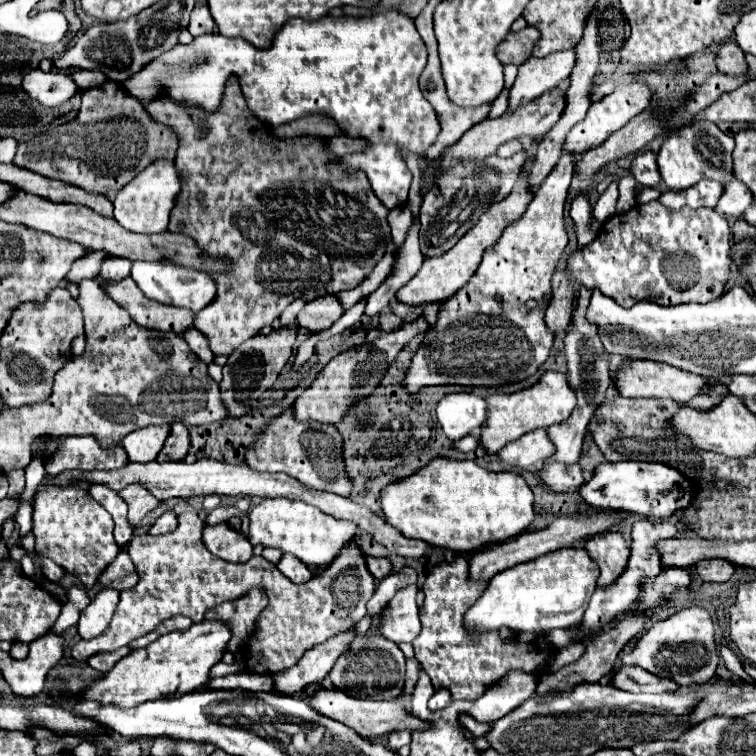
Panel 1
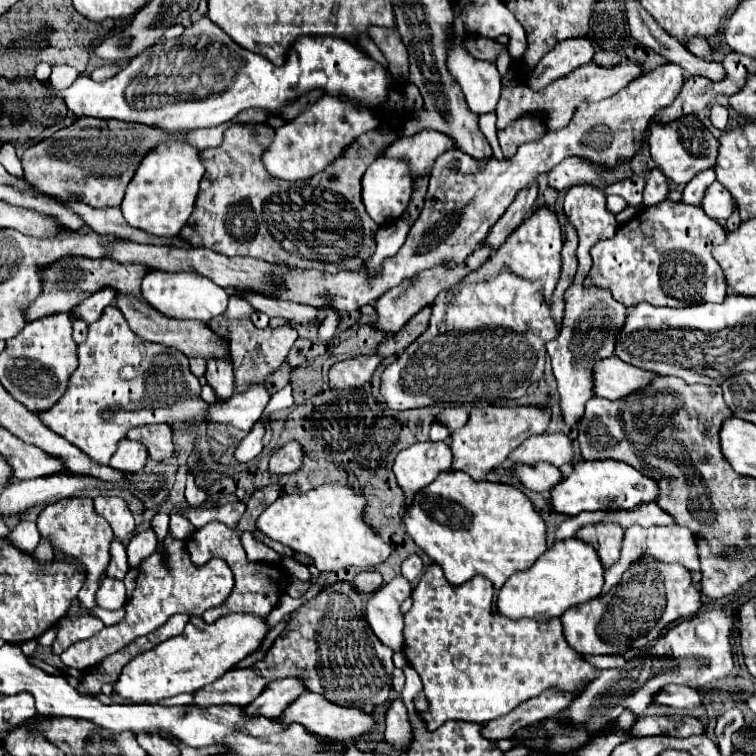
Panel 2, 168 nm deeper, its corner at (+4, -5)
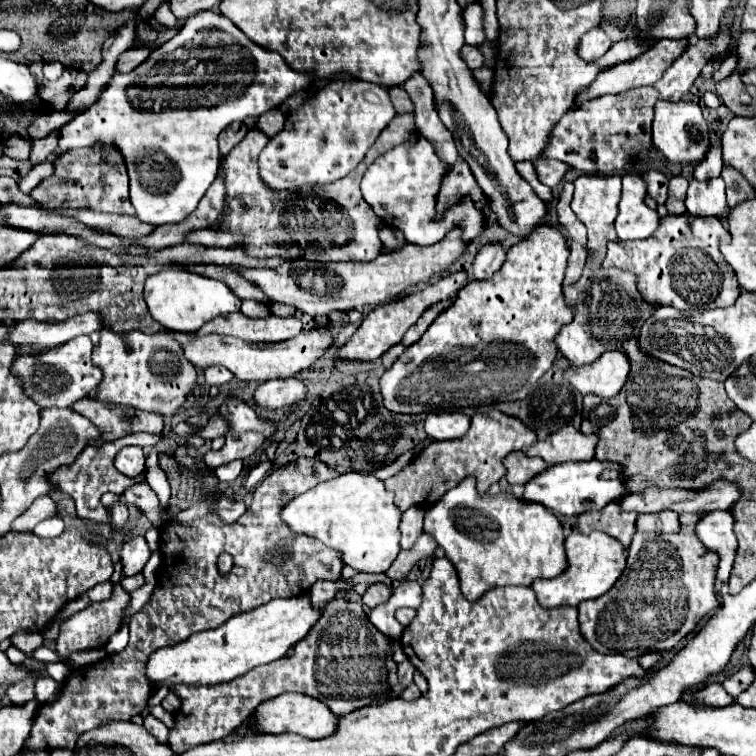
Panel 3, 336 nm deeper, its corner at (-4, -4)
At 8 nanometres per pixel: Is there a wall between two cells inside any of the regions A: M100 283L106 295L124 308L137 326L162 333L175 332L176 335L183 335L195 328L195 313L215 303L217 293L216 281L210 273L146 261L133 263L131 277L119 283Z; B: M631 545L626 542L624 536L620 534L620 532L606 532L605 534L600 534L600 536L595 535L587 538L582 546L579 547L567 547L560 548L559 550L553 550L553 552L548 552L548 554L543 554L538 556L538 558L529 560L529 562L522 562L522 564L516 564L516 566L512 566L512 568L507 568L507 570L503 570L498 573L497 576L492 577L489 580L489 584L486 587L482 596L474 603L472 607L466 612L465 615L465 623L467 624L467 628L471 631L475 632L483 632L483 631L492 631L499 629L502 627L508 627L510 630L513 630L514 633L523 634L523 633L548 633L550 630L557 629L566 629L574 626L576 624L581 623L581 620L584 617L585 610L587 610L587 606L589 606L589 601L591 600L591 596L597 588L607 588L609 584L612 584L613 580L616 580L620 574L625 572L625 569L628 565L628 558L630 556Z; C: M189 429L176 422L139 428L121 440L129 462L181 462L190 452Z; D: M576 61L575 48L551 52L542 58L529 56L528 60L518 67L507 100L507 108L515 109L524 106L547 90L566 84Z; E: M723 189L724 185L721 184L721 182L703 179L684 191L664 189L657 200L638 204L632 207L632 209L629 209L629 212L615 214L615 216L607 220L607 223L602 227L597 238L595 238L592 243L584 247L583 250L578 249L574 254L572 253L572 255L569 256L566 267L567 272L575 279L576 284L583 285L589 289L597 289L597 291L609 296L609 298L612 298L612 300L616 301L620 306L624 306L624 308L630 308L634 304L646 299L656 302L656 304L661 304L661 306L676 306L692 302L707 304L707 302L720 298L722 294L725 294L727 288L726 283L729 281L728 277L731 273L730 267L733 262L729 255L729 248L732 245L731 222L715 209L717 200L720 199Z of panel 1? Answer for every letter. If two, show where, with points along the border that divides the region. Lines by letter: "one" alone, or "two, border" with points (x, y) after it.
A: two, border (131, 276), (137, 286), (148, 297), (156, 299), (161, 303), (189, 308), (194, 313)
B: two, border (582, 545), (598, 567), (597, 587)
C: two, border (169, 425), (163, 445), (155, 457), (156, 460)
D: one
E: two, border (657, 200), (671, 208), (688, 205), (690, 207), (704, 206), (714, 209)

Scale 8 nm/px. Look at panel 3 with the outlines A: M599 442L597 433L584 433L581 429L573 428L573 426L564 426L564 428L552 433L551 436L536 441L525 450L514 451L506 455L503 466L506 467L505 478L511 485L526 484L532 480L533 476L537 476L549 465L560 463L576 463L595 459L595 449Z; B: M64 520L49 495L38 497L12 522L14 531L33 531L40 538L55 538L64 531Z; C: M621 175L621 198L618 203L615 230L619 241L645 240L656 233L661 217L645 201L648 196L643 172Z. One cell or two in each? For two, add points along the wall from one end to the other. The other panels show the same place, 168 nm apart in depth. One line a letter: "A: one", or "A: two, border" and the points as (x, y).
A: two, border (525, 450), (527, 455), (537, 456), (549, 464)
B: two, border (58, 512), (42, 519), (33, 530)
C: one

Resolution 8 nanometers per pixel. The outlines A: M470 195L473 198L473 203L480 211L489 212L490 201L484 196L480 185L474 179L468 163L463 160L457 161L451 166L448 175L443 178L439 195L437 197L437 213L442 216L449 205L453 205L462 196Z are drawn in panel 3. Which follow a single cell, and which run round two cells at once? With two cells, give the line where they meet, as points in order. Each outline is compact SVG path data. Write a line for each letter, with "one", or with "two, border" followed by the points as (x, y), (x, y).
A: one

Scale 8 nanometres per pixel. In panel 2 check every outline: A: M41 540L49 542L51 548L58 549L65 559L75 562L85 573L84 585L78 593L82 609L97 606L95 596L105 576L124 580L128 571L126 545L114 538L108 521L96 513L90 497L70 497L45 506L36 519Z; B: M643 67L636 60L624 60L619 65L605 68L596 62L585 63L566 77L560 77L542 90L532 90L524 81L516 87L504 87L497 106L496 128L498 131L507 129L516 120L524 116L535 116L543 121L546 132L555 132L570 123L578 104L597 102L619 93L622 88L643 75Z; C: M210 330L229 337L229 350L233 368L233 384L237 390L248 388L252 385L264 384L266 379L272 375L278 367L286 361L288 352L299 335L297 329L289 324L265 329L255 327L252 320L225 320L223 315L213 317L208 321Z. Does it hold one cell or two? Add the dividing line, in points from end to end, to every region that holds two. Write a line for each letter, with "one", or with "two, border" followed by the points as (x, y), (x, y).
A: two, border (113, 537), (109, 546), (110, 559), (105, 575)
B: one
C: one

